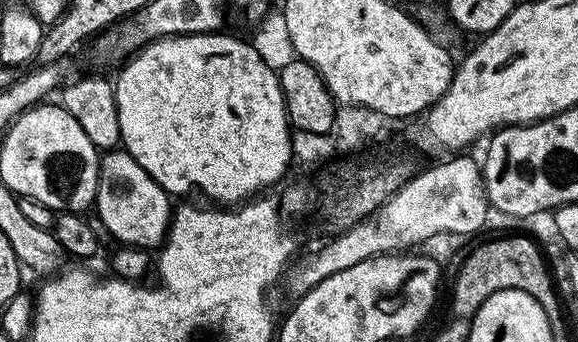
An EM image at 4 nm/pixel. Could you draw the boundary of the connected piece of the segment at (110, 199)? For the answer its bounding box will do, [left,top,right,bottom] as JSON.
[94,149,171,248]

